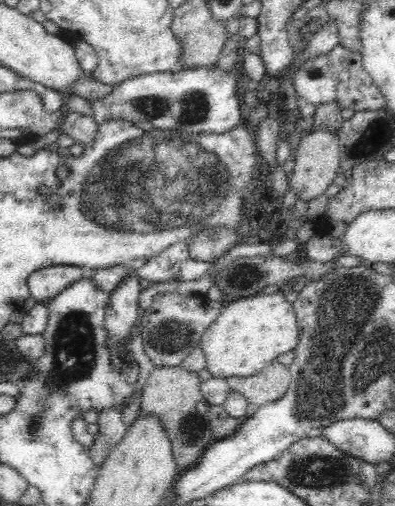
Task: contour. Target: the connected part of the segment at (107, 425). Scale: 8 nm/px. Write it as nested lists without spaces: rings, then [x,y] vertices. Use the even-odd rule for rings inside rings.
[[[131,392],[129,397],[125,398],[119,406],[105,408],[98,414],[97,426],[99,426],[99,434],[94,436],[93,444],[88,450],[97,470],[105,462],[111,450],[115,448],[127,433],[127,425],[123,421],[123,414],[125,409],[133,403],[133,394]]]

